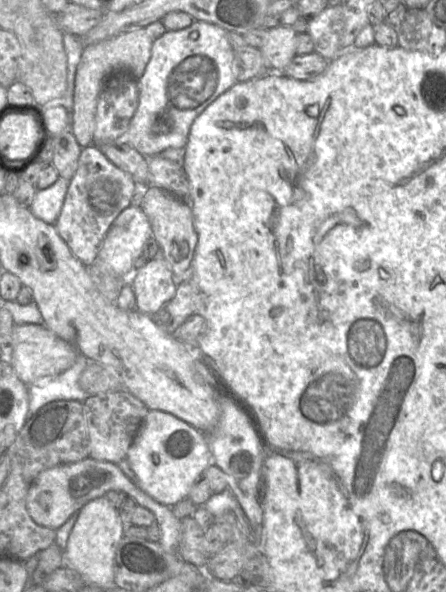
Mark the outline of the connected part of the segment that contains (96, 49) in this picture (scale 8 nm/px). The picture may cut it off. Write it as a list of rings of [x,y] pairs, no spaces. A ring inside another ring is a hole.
[[[145,27],[131,30],[106,40],[85,45],[75,74],[75,88],[70,112],[70,130],[79,145],[84,148],[93,144],[95,114],[98,97],[107,79],[116,72],[128,72],[139,79],[150,60],[153,39]]]

